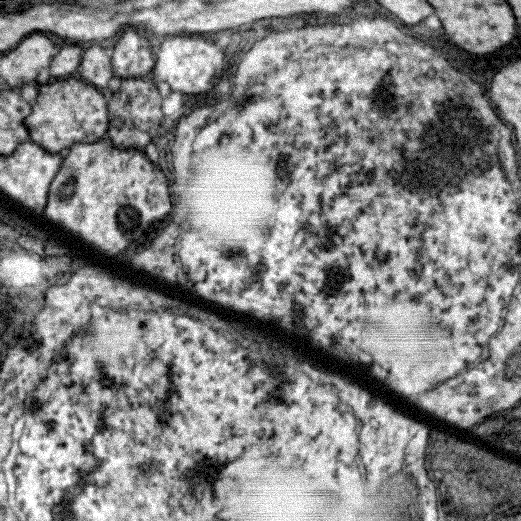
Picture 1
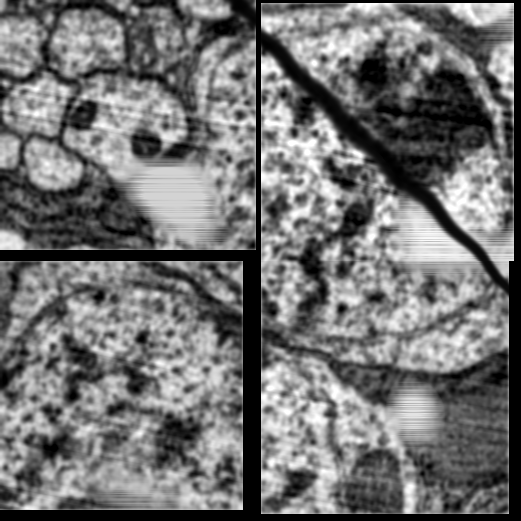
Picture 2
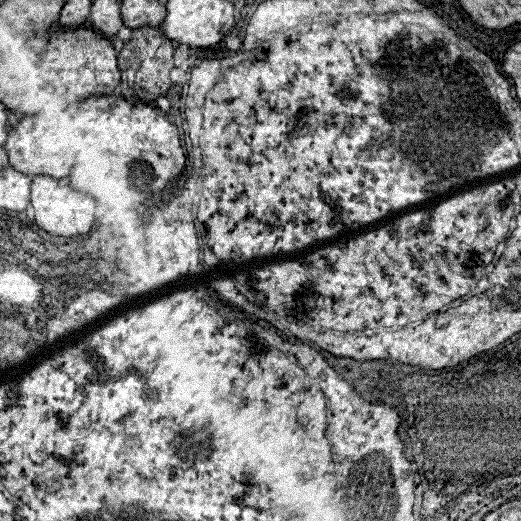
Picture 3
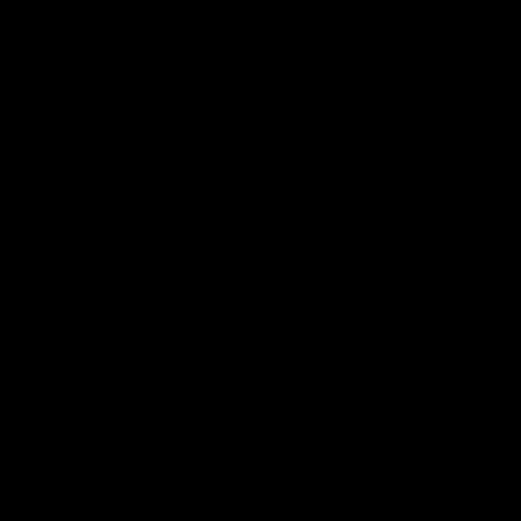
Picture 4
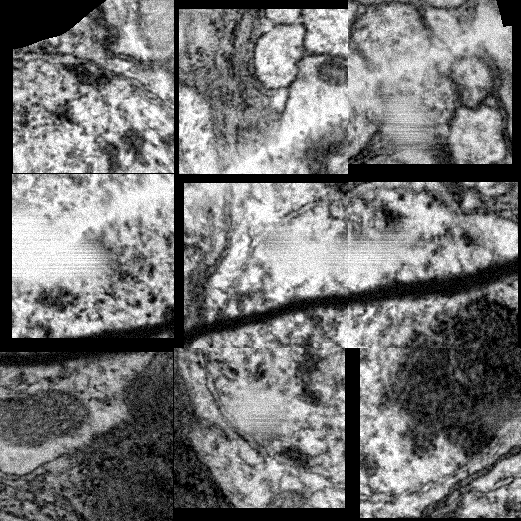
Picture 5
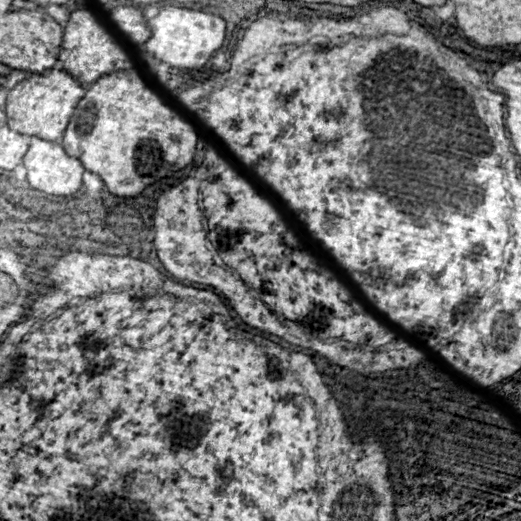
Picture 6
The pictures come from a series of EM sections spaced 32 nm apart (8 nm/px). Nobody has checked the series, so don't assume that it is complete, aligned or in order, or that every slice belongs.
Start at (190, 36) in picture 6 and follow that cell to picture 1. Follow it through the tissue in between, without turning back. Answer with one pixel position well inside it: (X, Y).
(189, 66)

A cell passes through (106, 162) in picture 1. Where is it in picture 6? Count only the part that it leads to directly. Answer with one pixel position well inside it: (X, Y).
(134, 136)

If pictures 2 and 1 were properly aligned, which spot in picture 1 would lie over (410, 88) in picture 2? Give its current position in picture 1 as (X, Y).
(418, 112)

